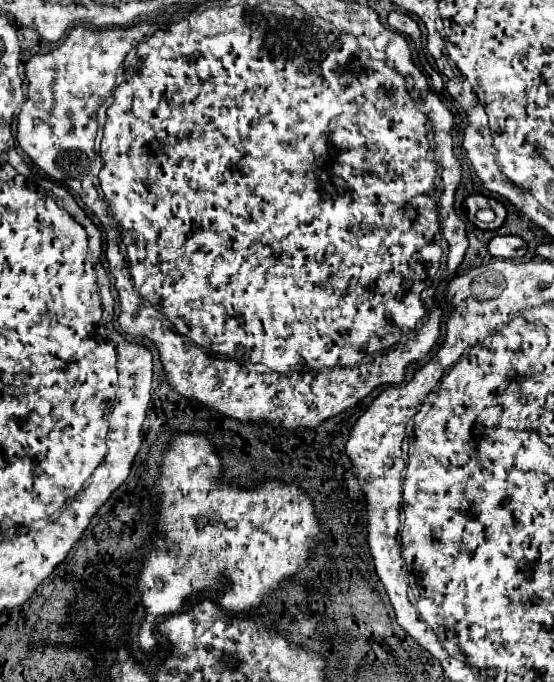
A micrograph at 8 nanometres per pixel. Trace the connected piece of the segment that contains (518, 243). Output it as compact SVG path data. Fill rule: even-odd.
M495 236L487 248L497 258L523 258L527 254L527 242L519 236Z

